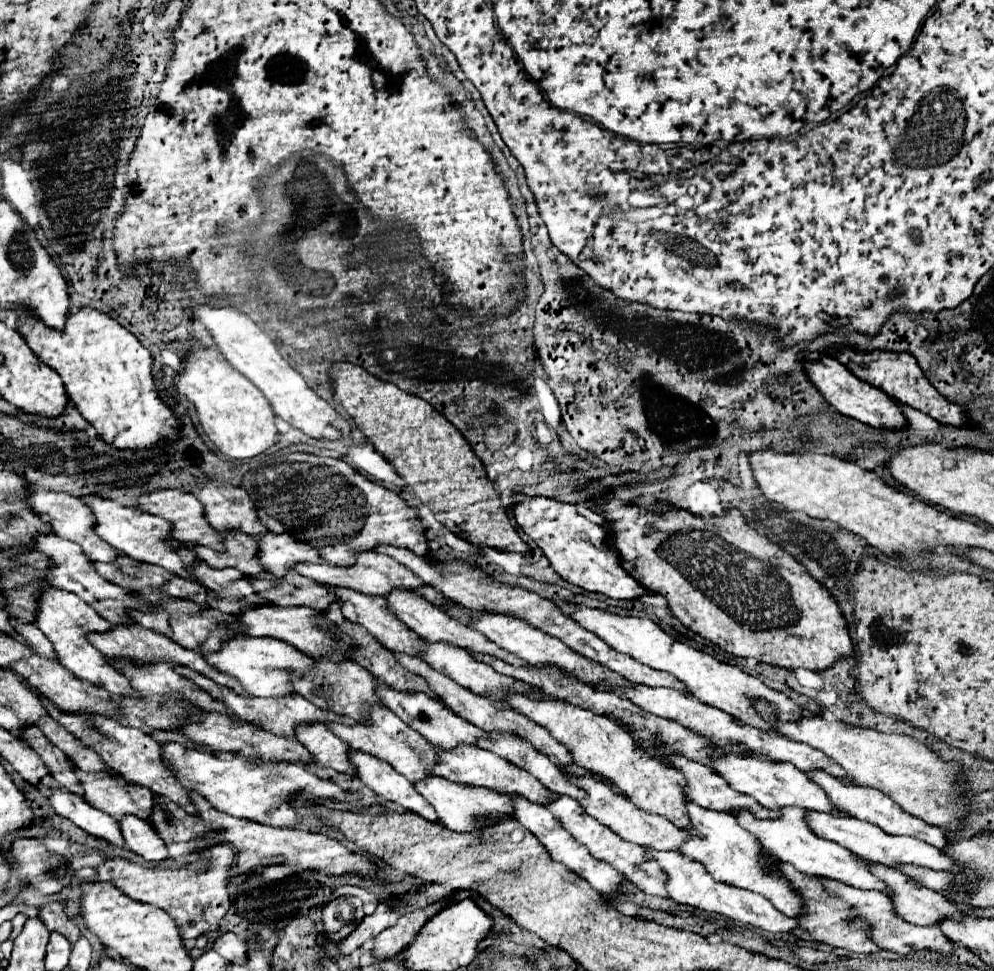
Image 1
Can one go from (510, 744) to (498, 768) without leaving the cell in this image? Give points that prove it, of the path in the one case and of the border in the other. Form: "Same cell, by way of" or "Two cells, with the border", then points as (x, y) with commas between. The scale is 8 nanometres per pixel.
Two cells, with the border (477, 746), (480, 749), (485, 749), (499, 755), (502, 759), (506, 759), (506, 761), (520, 769), (528, 771), (530, 775), (533, 775), (549, 789)

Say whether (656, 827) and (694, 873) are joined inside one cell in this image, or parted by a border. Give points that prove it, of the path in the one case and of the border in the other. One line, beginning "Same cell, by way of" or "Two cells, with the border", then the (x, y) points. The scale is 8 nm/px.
Two cells, with the border (646, 849), (656, 850), (659, 852), (675, 851), (677, 854), (684, 853)

